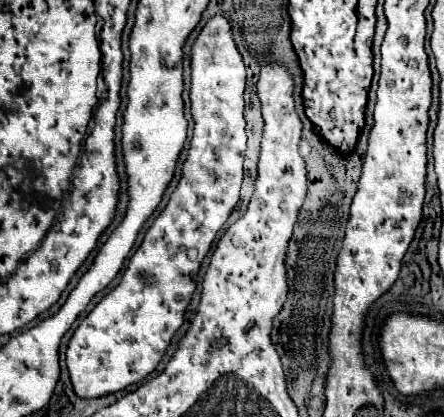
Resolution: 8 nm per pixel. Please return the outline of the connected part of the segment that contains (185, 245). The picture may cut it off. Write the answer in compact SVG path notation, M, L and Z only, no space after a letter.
M213 16L197 36L191 52L191 114L195 120L195 130L189 156L183 164L183 178L179 180L179 186L171 196L167 208L147 230L145 240L133 254L121 284L89 312L89 316L79 324L69 342L67 368L71 374L73 390L79 398L99 398L105 394L113 394L141 382L157 368L175 332L185 322L185 310L197 286L193 276L197 276L201 262L211 248L211 242L239 202L239 190L243 182L243 154L247 142L243 118L245 66L233 42L229 22L223 16Z

